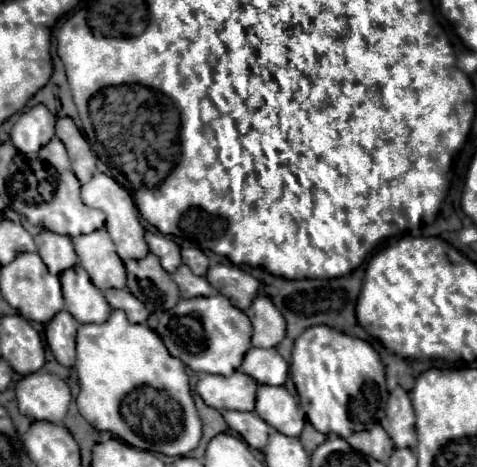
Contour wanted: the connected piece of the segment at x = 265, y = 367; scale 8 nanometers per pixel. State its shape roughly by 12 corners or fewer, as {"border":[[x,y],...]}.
{"border":[[252,347],[240,371],[284,385],[288,363],[276,349]]}

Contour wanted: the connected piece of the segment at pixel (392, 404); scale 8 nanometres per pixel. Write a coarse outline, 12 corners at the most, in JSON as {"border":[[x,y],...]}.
{"border":[[400,387],[388,399],[380,423],[396,447],[416,447],[408,393]]}

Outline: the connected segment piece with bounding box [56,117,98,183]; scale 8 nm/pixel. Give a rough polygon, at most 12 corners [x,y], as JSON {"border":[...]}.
{"border":[[70,117],[56,121],[74,175],[88,183],[98,160]]}

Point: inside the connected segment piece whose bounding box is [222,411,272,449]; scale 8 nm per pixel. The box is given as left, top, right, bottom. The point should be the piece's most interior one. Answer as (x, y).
(255, 432)

